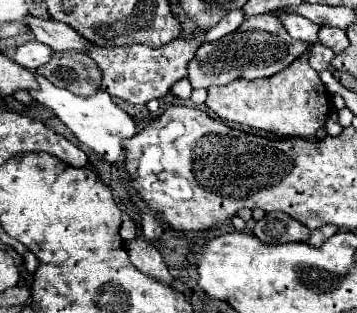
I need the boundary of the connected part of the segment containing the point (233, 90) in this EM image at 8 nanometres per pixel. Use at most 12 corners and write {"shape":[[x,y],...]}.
{"shape":[[305,53],[267,79],[209,87],[229,123],[311,139],[331,99]]}

